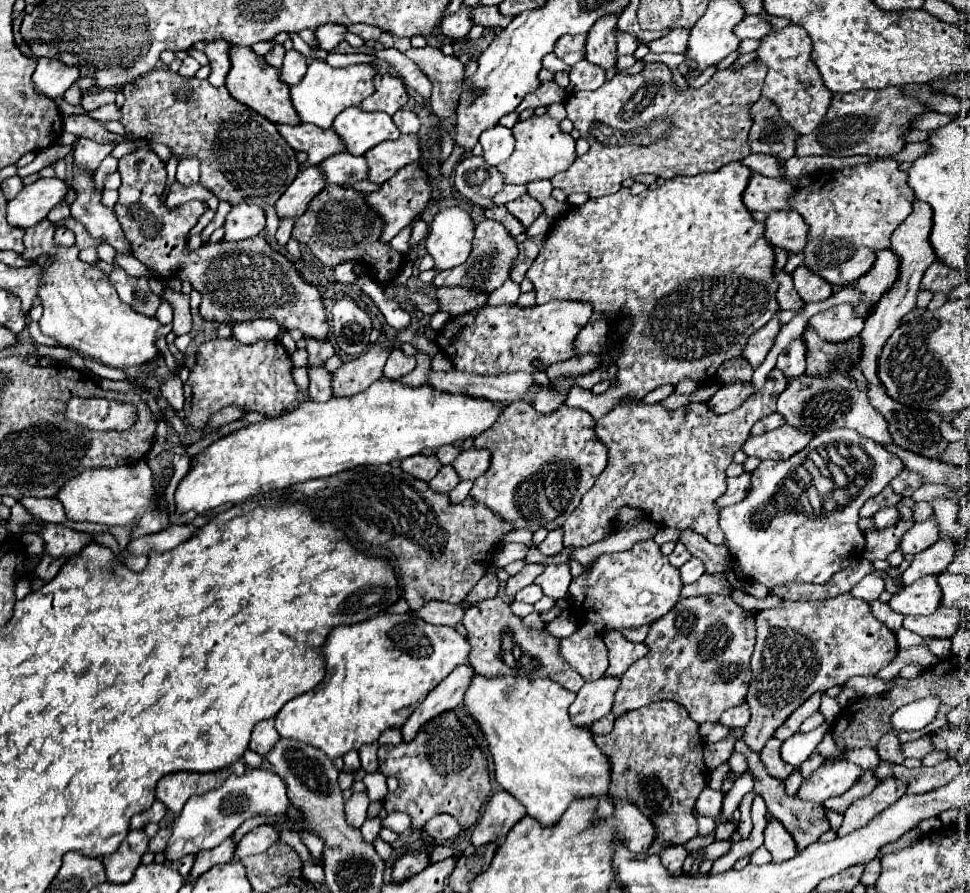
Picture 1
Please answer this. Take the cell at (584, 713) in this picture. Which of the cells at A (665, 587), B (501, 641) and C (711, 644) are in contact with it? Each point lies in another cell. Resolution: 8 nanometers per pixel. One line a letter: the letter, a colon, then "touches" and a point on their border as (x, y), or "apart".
A: touches (595, 680)
B: touches (580, 688)
C: touches (613, 696)

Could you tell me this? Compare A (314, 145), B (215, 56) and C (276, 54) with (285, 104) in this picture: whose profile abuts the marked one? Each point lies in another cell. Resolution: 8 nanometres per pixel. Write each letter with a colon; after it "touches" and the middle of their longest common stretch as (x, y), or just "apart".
A: touches (287, 124)
B: touches (230, 65)
C: touches (270, 64)

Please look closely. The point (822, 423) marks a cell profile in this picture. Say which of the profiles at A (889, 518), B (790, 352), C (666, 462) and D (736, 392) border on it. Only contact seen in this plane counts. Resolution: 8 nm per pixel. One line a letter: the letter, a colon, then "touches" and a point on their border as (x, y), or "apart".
A: apart
B: touches (796, 378)
C: touches (779, 396)
D: apart

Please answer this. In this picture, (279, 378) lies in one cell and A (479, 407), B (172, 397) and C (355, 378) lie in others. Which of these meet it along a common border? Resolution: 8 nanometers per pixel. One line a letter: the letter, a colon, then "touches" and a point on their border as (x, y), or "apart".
A: touches (285, 411)
B: touches (184, 398)
C: apart

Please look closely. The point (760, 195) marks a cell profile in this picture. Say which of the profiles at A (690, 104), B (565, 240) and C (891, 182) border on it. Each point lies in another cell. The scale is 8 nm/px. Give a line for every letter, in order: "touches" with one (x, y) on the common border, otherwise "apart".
A: apart
B: touches (744, 193)
C: touches (788, 198)

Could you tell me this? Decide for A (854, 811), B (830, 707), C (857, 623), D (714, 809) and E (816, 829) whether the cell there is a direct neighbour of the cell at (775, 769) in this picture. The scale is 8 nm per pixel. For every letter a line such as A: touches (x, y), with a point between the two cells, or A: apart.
A: apart
B: apart
C: touches (764, 744)
D: apart
E: touches (767, 770)

